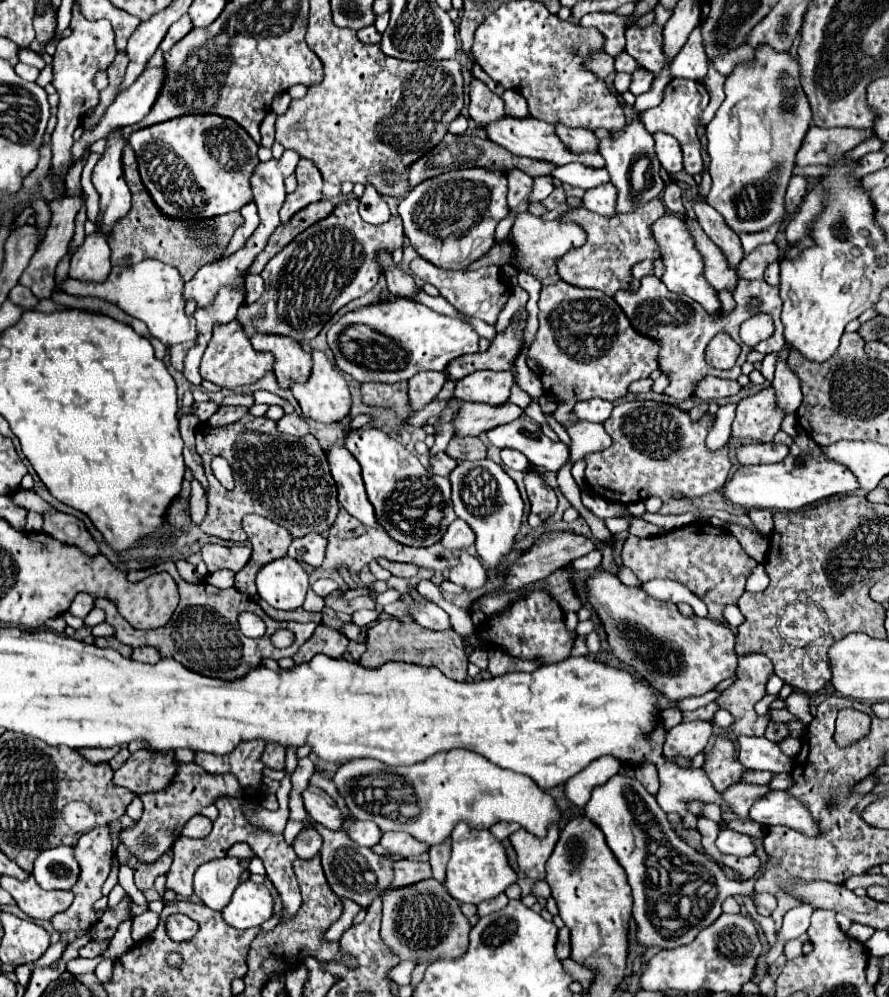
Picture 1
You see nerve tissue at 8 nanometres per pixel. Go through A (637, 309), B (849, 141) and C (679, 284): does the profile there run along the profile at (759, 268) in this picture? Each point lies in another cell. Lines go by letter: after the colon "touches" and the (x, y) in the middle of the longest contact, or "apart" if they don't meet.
A: touches (751, 279)
B: apart
C: apart

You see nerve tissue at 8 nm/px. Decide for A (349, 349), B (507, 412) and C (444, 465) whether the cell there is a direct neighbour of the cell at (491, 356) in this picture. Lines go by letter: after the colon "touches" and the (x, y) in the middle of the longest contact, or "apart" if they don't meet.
A: touches (458, 357)
B: apart
C: apart

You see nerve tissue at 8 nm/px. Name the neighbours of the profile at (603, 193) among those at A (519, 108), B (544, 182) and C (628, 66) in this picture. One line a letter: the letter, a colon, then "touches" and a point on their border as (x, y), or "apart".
A: apart
B: apart
C: apart

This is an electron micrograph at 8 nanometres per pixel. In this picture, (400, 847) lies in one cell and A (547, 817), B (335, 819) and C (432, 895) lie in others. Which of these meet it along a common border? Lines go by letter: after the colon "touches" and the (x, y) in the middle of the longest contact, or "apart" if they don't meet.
A: touches (409, 835)
B: apart
C: apart

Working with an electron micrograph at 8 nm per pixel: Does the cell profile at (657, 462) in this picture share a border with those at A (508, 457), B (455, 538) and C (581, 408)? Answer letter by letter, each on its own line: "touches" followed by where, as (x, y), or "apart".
A: apart
B: apart
C: touches (609, 414)

